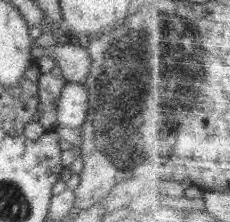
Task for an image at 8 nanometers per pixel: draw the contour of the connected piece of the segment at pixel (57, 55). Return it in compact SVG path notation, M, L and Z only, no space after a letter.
M62 40L59 44L45 47L44 53L50 59L54 59L66 82L85 83L90 72L91 61L87 48L82 48L78 43L66 44Z

